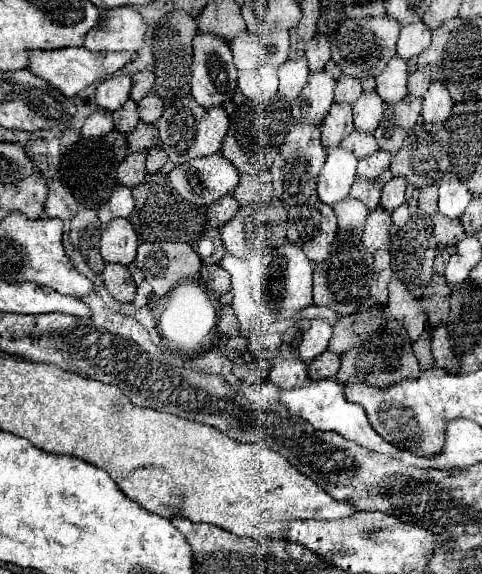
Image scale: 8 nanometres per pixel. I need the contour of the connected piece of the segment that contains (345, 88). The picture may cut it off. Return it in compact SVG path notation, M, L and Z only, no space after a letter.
M341 74L335 84L335 102L353 104L361 96L361 82L355 76Z

